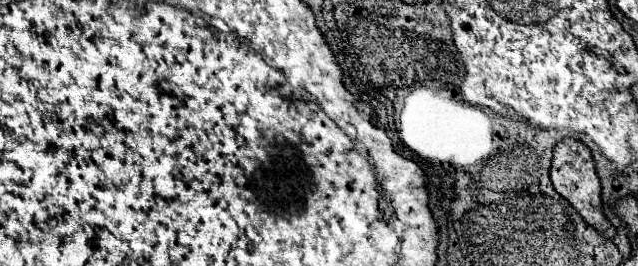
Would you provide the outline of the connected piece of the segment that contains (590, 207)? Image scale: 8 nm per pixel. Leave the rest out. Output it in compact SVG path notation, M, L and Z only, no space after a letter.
M563 139L555 145L553 149L553 163L551 163L551 181L557 193L561 193L579 213L581 217L593 225L597 231L601 231L607 237L615 235L615 229L609 225L609 221L605 219L603 211L601 211L601 183L599 177L595 173L595 161L593 161L593 153L587 145L583 145L577 139Z

